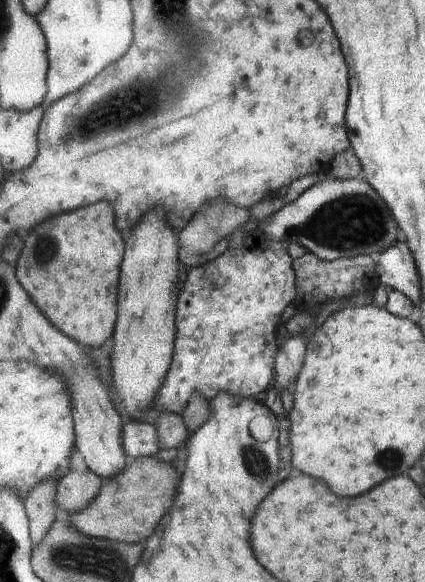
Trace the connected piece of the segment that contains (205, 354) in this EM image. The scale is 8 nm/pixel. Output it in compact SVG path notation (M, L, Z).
M256 229L242 246L229 246L210 262L197 265L188 260L179 297L173 365L154 401L154 413L183 415L195 392L209 401L221 392L259 399L273 385L278 326L283 311L295 299L297 283L288 245Z

